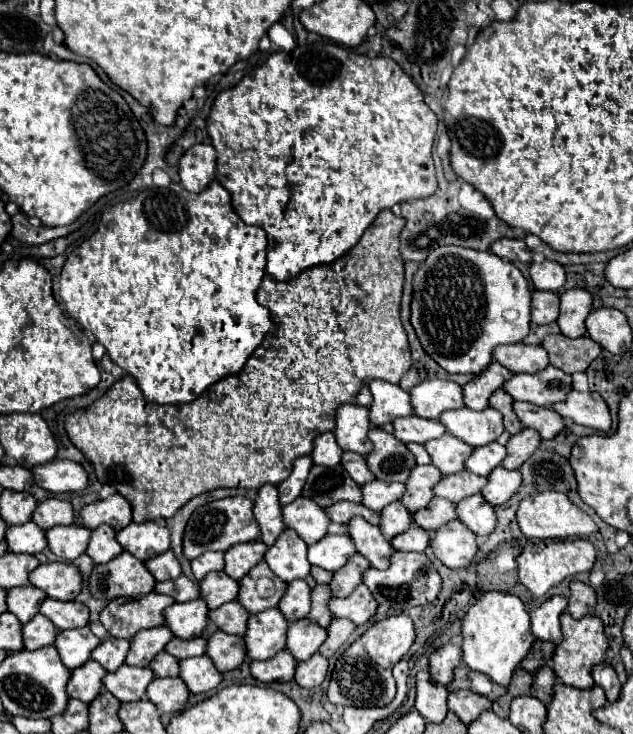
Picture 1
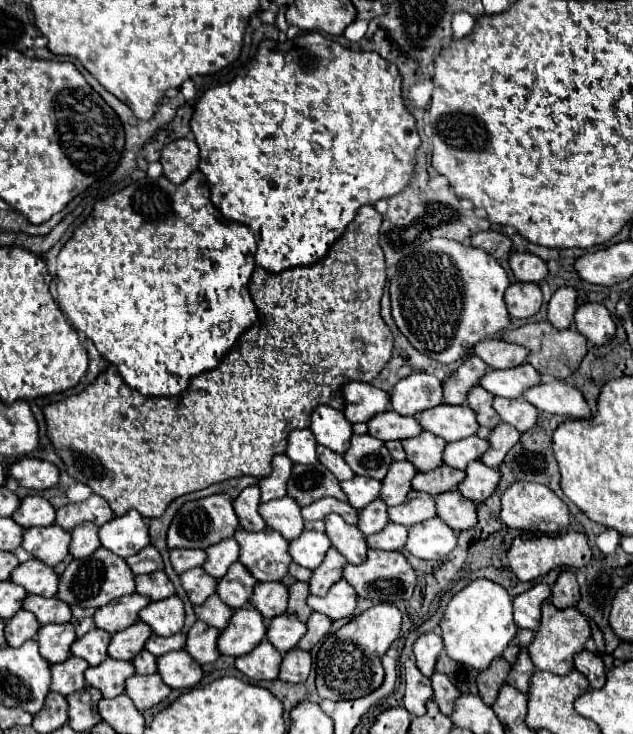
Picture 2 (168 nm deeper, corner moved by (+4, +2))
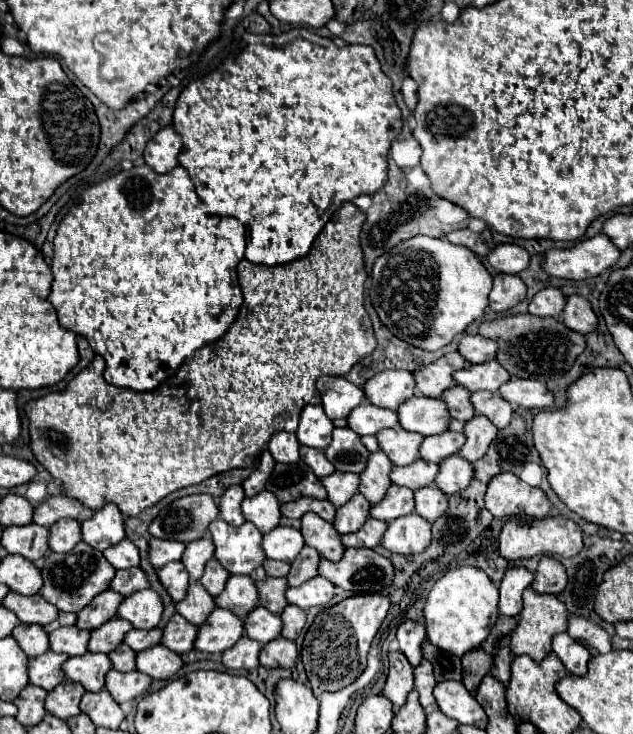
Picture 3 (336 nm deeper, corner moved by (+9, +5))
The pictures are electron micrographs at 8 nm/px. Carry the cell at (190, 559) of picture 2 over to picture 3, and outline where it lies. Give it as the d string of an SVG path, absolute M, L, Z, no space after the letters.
M150 539L148 541L148 561L152 567L164 567L170 561L180 561L182 555L182 543L178 541L166 541L166 539Z

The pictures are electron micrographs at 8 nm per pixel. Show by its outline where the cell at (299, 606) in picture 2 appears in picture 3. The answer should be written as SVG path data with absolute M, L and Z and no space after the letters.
M264 579L264 581L256 581L256 589L258 589L258 605L266 607L272 613L282 613L282 607L286 607L286 581L284 579Z

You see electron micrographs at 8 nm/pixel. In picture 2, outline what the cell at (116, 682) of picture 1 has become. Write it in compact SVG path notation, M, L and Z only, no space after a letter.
M113 660L101 662L99 666L89 666L85 672L85 680L89 686L101 690L103 698L115 698L125 692L125 680L135 674L135 666L131 662Z

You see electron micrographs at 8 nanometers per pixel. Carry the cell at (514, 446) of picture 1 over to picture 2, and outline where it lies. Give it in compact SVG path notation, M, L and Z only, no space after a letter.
M499 424L489 436L491 450L487 450L487 454L483 454L481 462L491 468L499 468L503 458L507 456L507 452L515 446L515 442L519 442L519 438L521 438L519 430L515 430L509 424Z

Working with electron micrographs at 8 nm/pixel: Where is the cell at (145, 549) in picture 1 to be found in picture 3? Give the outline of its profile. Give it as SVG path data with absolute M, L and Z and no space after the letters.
M106 503L102 509L96 509L90 519L80 523L82 541L98 551L104 551L104 547L110 547L126 537L122 519L124 517L118 507L114 503Z

